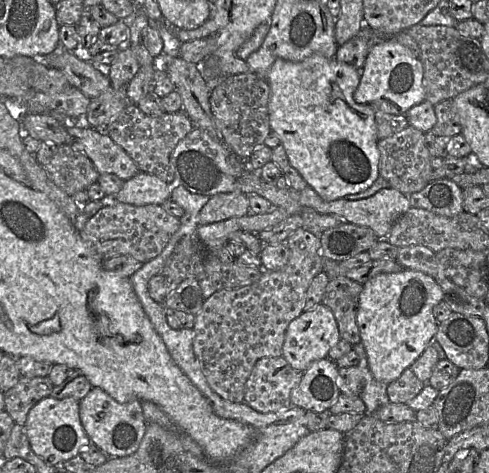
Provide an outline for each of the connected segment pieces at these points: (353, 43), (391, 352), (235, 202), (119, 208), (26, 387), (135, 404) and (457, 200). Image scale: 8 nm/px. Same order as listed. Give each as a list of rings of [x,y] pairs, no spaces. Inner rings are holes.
[[[363,26],[354,37],[338,47],[334,58],[338,62],[361,70],[371,48],[382,38],[384,35],[375,33],[368,26]]]
[[[403,269],[397,273],[379,274],[363,285],[360,295],[357,324],[370,370],[374,378],[389,384],[400,377],[436,338],[438,321],[434,307],[444,300],[444,293],[431,276],[415,270]]]
[[[242,192],[219,193],[210,197],[201,209],[198,224],[206,225],[245,216],[250,211],[248,197]]]
[[[117,202],[100,209],[88,219],[80,233],[91,244],[102,261],[119,255],[130,255],[141,263],[158,256],[178,230],[180,219],[167,213],[159,204],[134,206]]]
[[[21,376],[18,382],[5,392],[5,411],[16,424],[24,426],[30,409],[41,399],[51,396],[53,388],[48,376]]]
[[[92,387],[87,395],[80,400],[79,414],[91,443],[108,457],[126,457],[133,454],[139,448],[146,432],[141,401],[132,400],[120,403],[98,387]]]
[[[449,178],[435,179],[424,189],[409,196],[410,207],[425,209],[440,216],[453,217],[464,211],[462,189]]]

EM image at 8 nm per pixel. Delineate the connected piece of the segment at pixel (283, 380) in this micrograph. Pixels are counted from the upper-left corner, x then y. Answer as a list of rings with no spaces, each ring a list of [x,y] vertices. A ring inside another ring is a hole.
[[[283,356],[261,358],[247,379],[244,402],[260,413],[286,410],[292,405],[291,392],[303,375]]]

